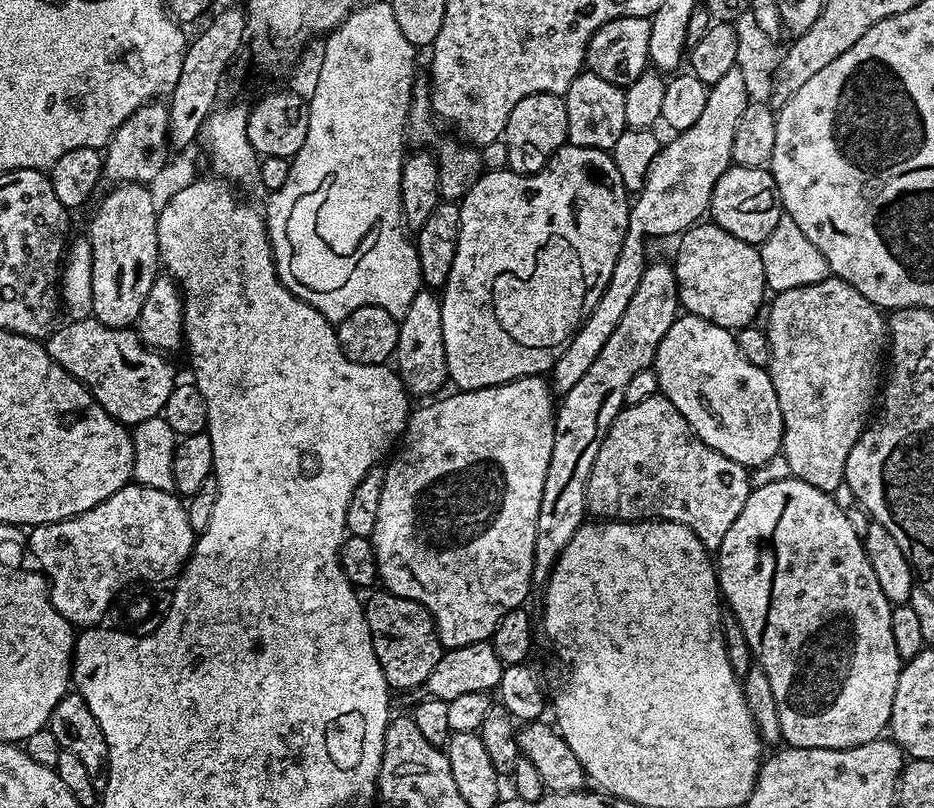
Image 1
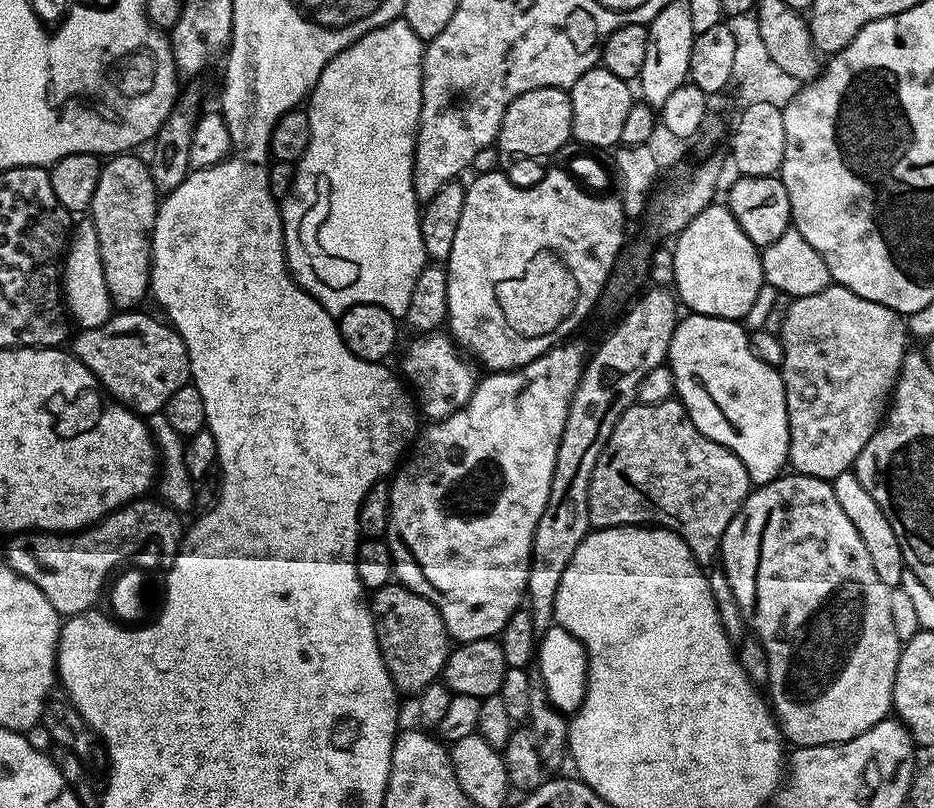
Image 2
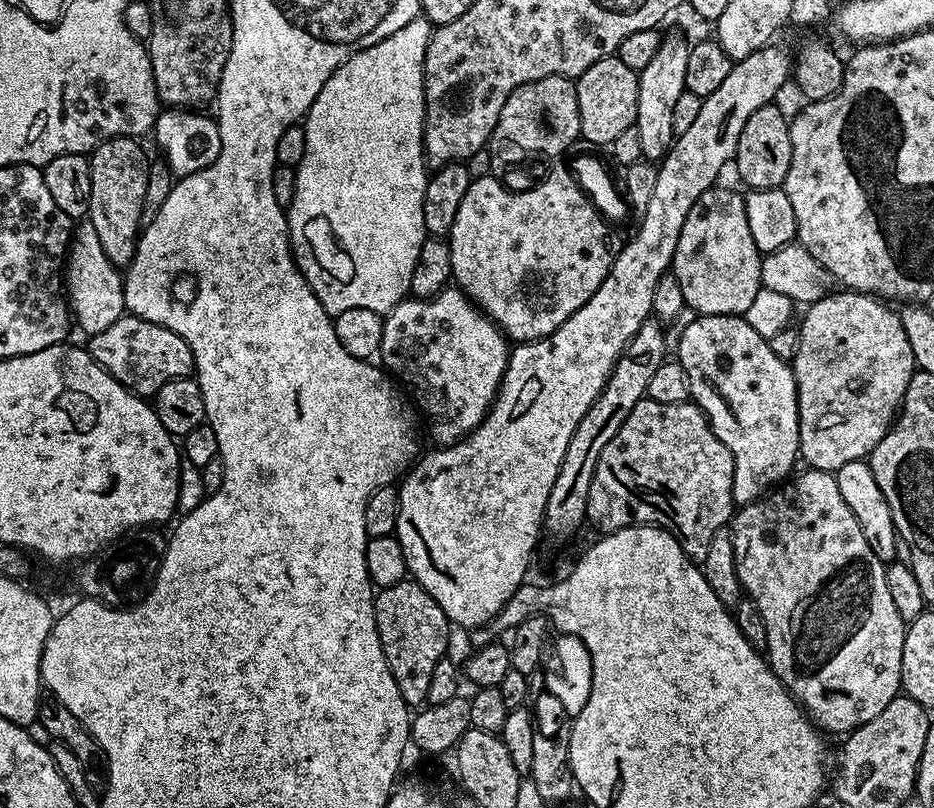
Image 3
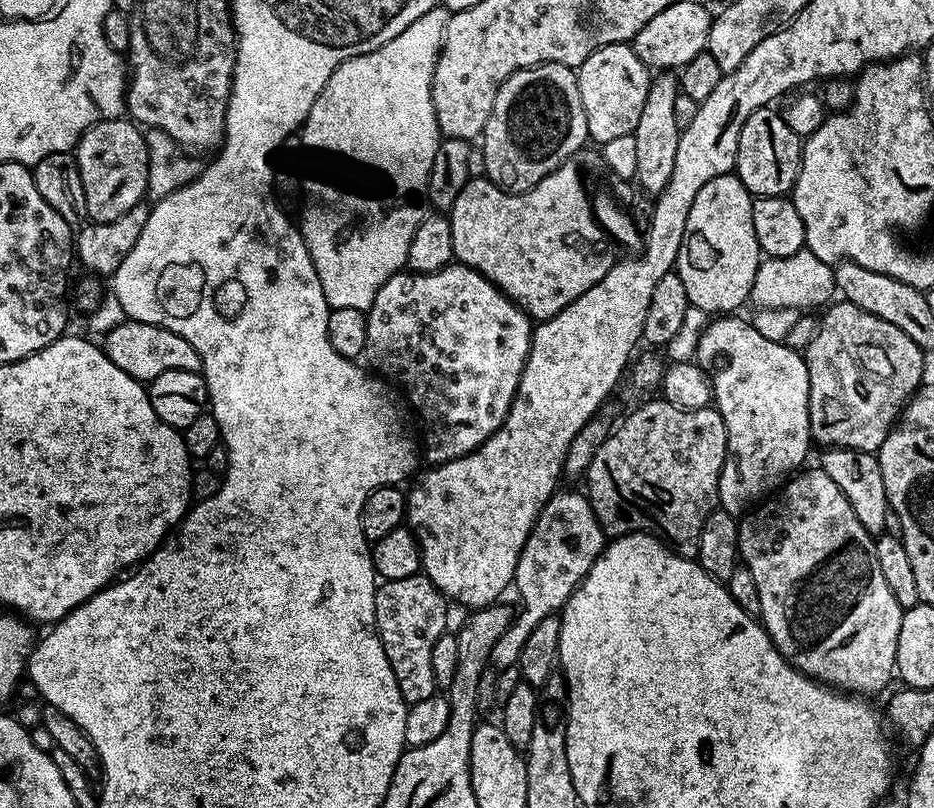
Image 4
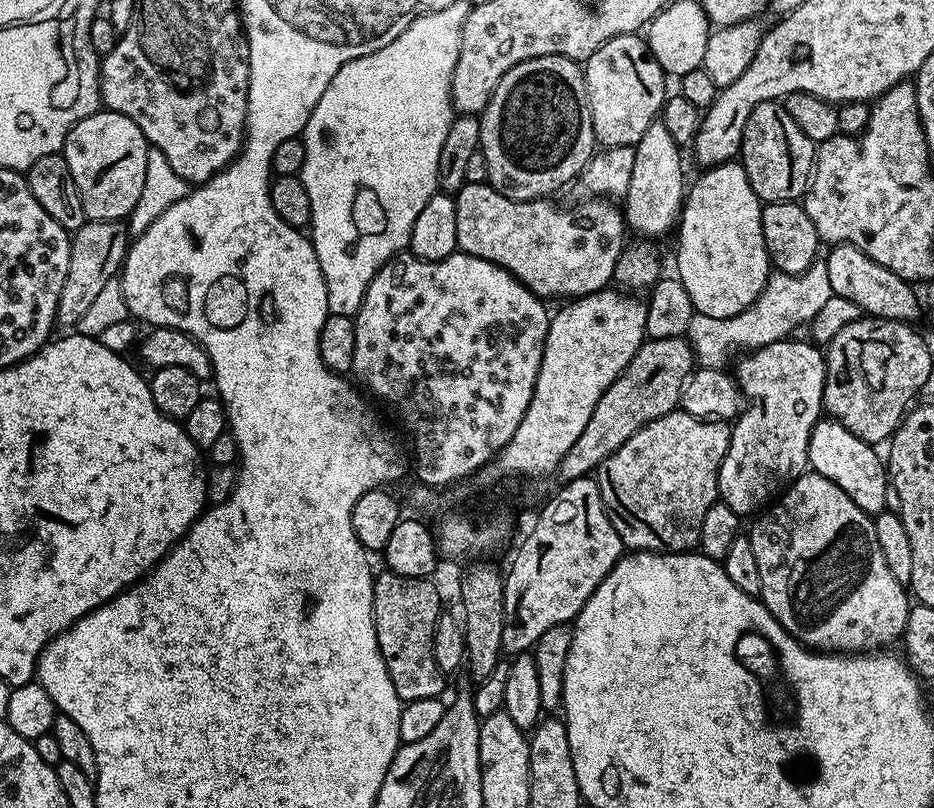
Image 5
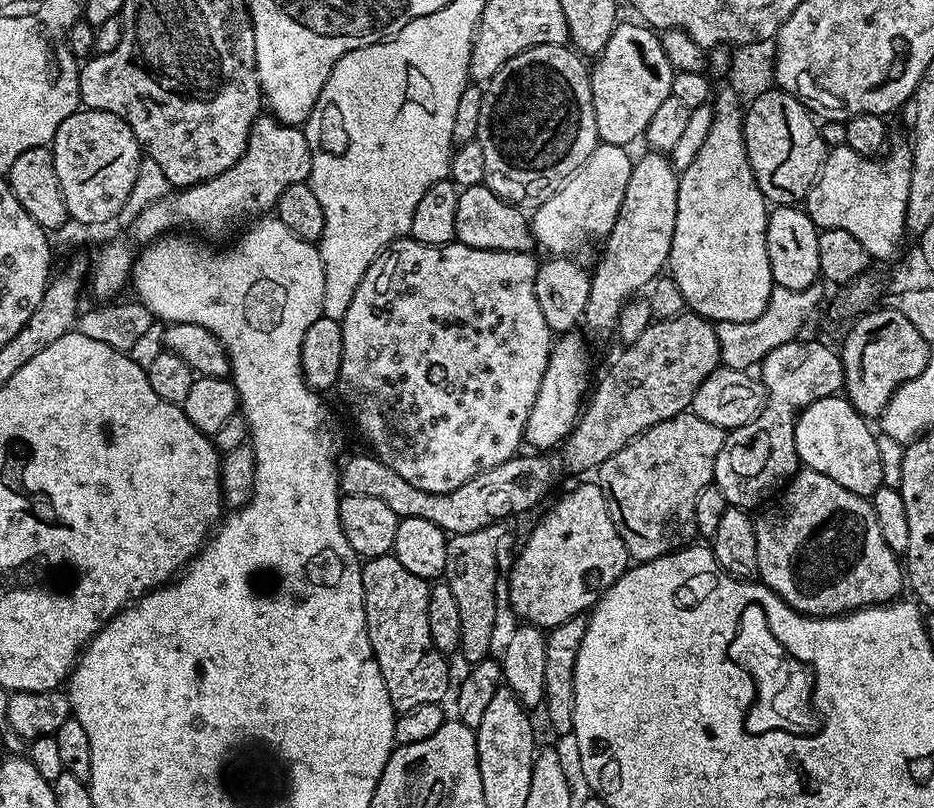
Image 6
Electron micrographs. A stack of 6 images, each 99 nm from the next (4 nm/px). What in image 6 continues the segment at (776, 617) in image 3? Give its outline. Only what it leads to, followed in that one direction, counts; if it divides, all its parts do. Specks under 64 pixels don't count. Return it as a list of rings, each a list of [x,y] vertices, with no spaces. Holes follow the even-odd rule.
[[[813,468],[797,471],[796,475],[788,481],[784,494],[785,496],[773,508],[765,507],[759,513],[761,516],[755,517],[756,537],[758,538],[759,583],[774,590],[774,594],[778,594],[795,612],[800,612],[803,616],[842,616],[846,612],[856,611],[857,608],[871,608],[874,604],[889,603],[901,595],[900,587],[902,589],[905,587],[906,576],[902,571],[901,561],[900,564],[896,561],[899,560],[897,553],[892,552],[890,546],[886,546],[886,538],[882,538],[882,533],[878,531],[878,518],[874,518],[871,499],[846,490],[846,486],[838,486],[838,482],[834,482],[834,478],[826,478],[826,474],[818,474]]]

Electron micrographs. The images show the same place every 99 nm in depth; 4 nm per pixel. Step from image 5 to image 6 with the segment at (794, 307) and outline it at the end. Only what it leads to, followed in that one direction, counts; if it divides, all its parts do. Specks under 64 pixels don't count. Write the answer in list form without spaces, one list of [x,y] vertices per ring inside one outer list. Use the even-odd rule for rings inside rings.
[[[819,283],[811,284],[806,290],[786,290],[773,287],[770,302],[758,318],[750,322],[717,323],[715,329],[718,334],[723,367],[748,372],[763,362],[770,350],[797,339],[801,335],[800,327],[811,318],[812,311],[820,304],[820,287]]]

